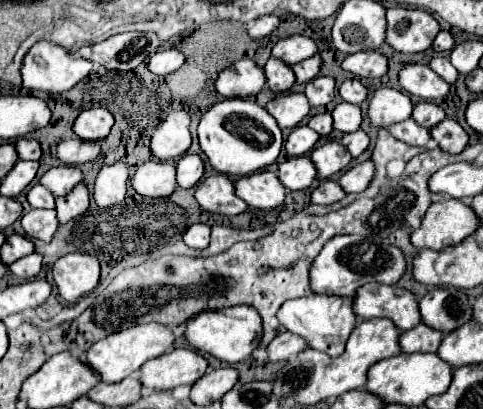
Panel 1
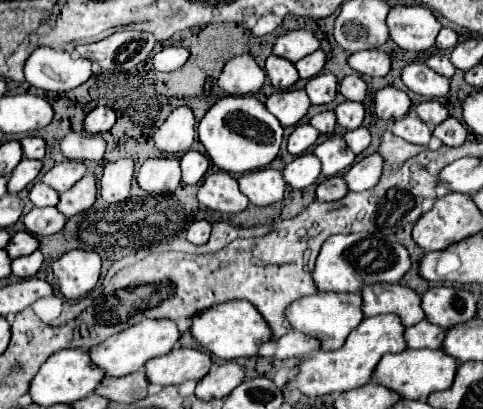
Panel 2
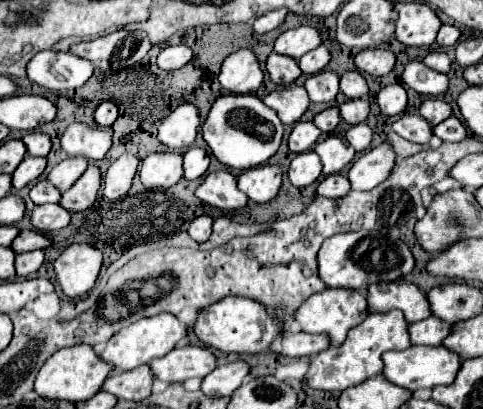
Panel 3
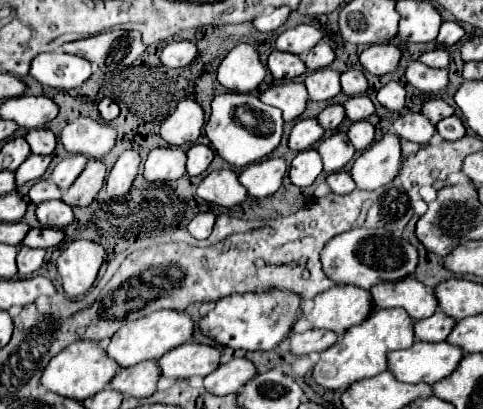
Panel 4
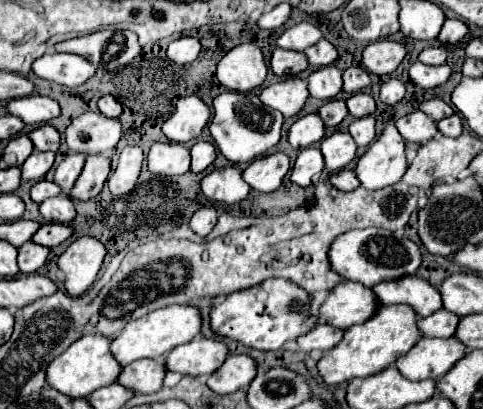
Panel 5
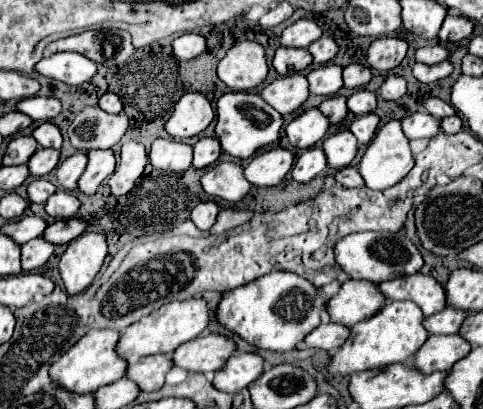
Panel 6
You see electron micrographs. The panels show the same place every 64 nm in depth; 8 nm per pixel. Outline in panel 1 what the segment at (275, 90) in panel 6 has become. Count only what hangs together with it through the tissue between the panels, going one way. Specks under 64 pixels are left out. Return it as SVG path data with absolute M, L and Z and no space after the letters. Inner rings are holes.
M284 92L284 94L276 94L276 98L266 104L266 110L274 116L276 124L284 130L298 126L302 118L310 112L310 106L304 94Z

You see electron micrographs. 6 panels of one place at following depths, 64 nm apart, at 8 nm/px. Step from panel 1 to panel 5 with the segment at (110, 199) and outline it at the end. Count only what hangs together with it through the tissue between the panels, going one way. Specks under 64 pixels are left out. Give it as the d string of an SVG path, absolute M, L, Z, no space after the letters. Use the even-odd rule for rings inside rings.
M126 146L120 152L118 166L108 176L108 188L114 196L128 194L136 186L136 180L138 180L140 168L142 168L142 160L144 160L144 156L138 146Z

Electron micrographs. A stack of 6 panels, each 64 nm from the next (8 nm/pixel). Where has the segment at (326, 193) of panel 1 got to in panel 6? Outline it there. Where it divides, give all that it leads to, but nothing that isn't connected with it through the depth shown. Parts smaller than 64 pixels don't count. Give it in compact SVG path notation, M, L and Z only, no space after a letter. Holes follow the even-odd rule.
M352 166L338 170L338 172L334 174L334 178L336 178L336 182L342 184L344 188L356 188L356 186L362 186L362 184L364 184L360 172L358 172L356 168L352 168Z

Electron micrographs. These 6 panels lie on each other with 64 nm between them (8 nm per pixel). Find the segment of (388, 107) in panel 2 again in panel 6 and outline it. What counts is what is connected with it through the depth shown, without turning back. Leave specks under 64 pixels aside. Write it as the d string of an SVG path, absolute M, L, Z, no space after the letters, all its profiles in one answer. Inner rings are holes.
M388 76L380 86L380 96L384 100L398 100L406 94L406 80L400 76Z

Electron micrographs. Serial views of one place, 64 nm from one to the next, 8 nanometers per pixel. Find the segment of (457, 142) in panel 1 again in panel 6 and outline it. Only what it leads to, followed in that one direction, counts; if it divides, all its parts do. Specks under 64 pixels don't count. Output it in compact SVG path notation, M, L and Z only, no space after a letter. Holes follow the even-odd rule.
M448 116L448 118L444 118L444 120L440 120L440 128L442 128L442 132L446 132L446 134L456 134L456 132L460 132L462 130L462 120L460 120L460 116Z

